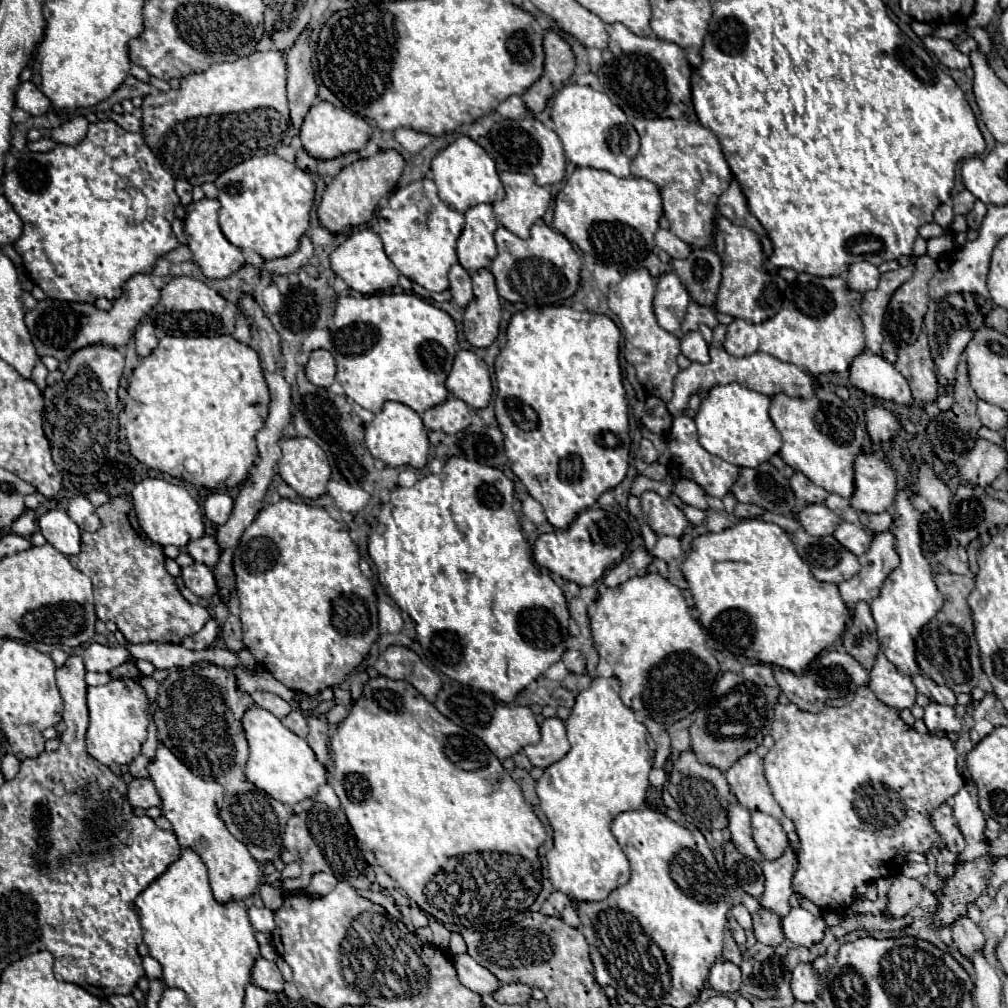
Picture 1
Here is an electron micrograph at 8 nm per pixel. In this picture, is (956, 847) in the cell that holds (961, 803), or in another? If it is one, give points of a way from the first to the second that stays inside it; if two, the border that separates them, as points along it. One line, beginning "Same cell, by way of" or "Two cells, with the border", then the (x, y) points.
Two cells, with the border (950, 802), (954, 818), (956, 819), (956, 822), (958, 823), (958, 826), (960, 827), (960, 830), (962, 831), (962, 834), (965, 837)

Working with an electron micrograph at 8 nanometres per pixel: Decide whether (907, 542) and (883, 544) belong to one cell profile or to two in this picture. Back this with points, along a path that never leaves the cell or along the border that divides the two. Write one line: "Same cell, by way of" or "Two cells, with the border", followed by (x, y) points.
Two cells, with the border (869, 603), (880, 595), (882, 584), (900, 565), (896, 537), (891, 529)

